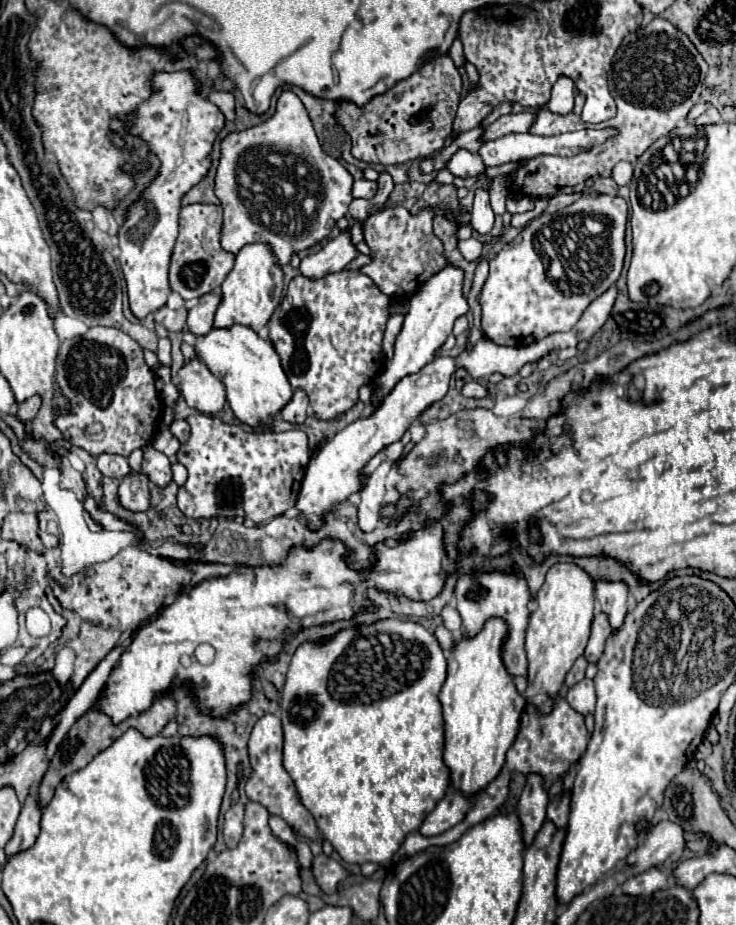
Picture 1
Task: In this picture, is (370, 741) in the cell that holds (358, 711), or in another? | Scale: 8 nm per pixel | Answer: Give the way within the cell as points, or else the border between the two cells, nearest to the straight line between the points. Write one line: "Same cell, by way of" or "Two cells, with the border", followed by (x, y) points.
Same cell, by way of (368, 726)

